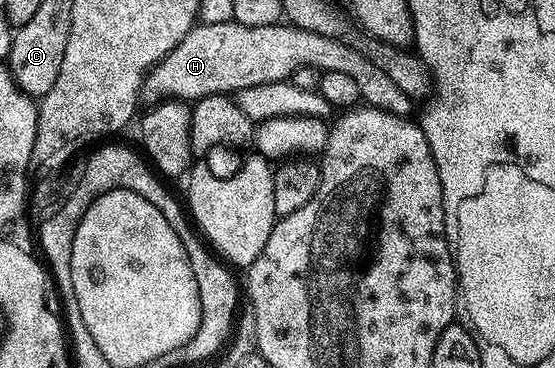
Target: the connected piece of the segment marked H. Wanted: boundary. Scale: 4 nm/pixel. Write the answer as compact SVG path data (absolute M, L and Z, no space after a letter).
M230 20L216 24L196 23L189 34L185 34L185 38L181 38L164 59L144 75L141 96L151 106L165 100L194 102L206 96L234 94L245 86L285 80L303 67L317 68L321 73L337 70L353 78L364 105L398 116L407 116L413 106L413 100L402 93L380 67L373 66L352 47L333 38L295 28L288 22L273 26L241 26Z

